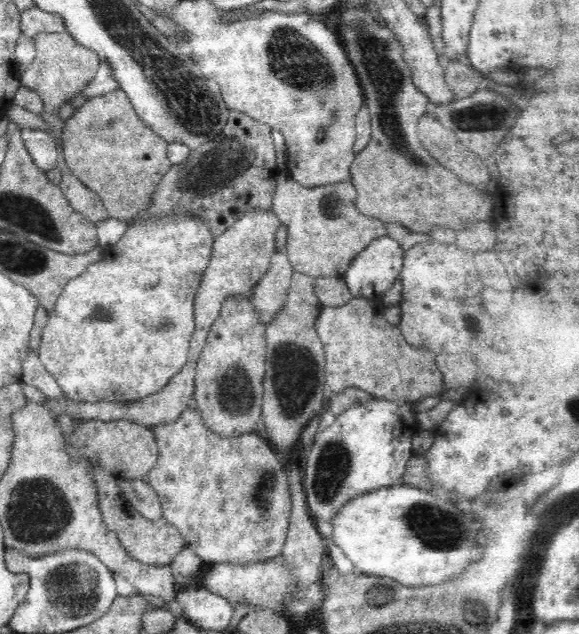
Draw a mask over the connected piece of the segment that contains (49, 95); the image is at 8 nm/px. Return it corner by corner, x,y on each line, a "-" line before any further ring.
66,30
63,32
41,32
34,39
36,58
31,66
20,74
20,86
27,87
43,99
45,111
39,115
56,132
54,136
62,139
65,122
58,117
59,110
68,100
80,93
97,74
100,67
100,56
91,49
79,47
79,43

